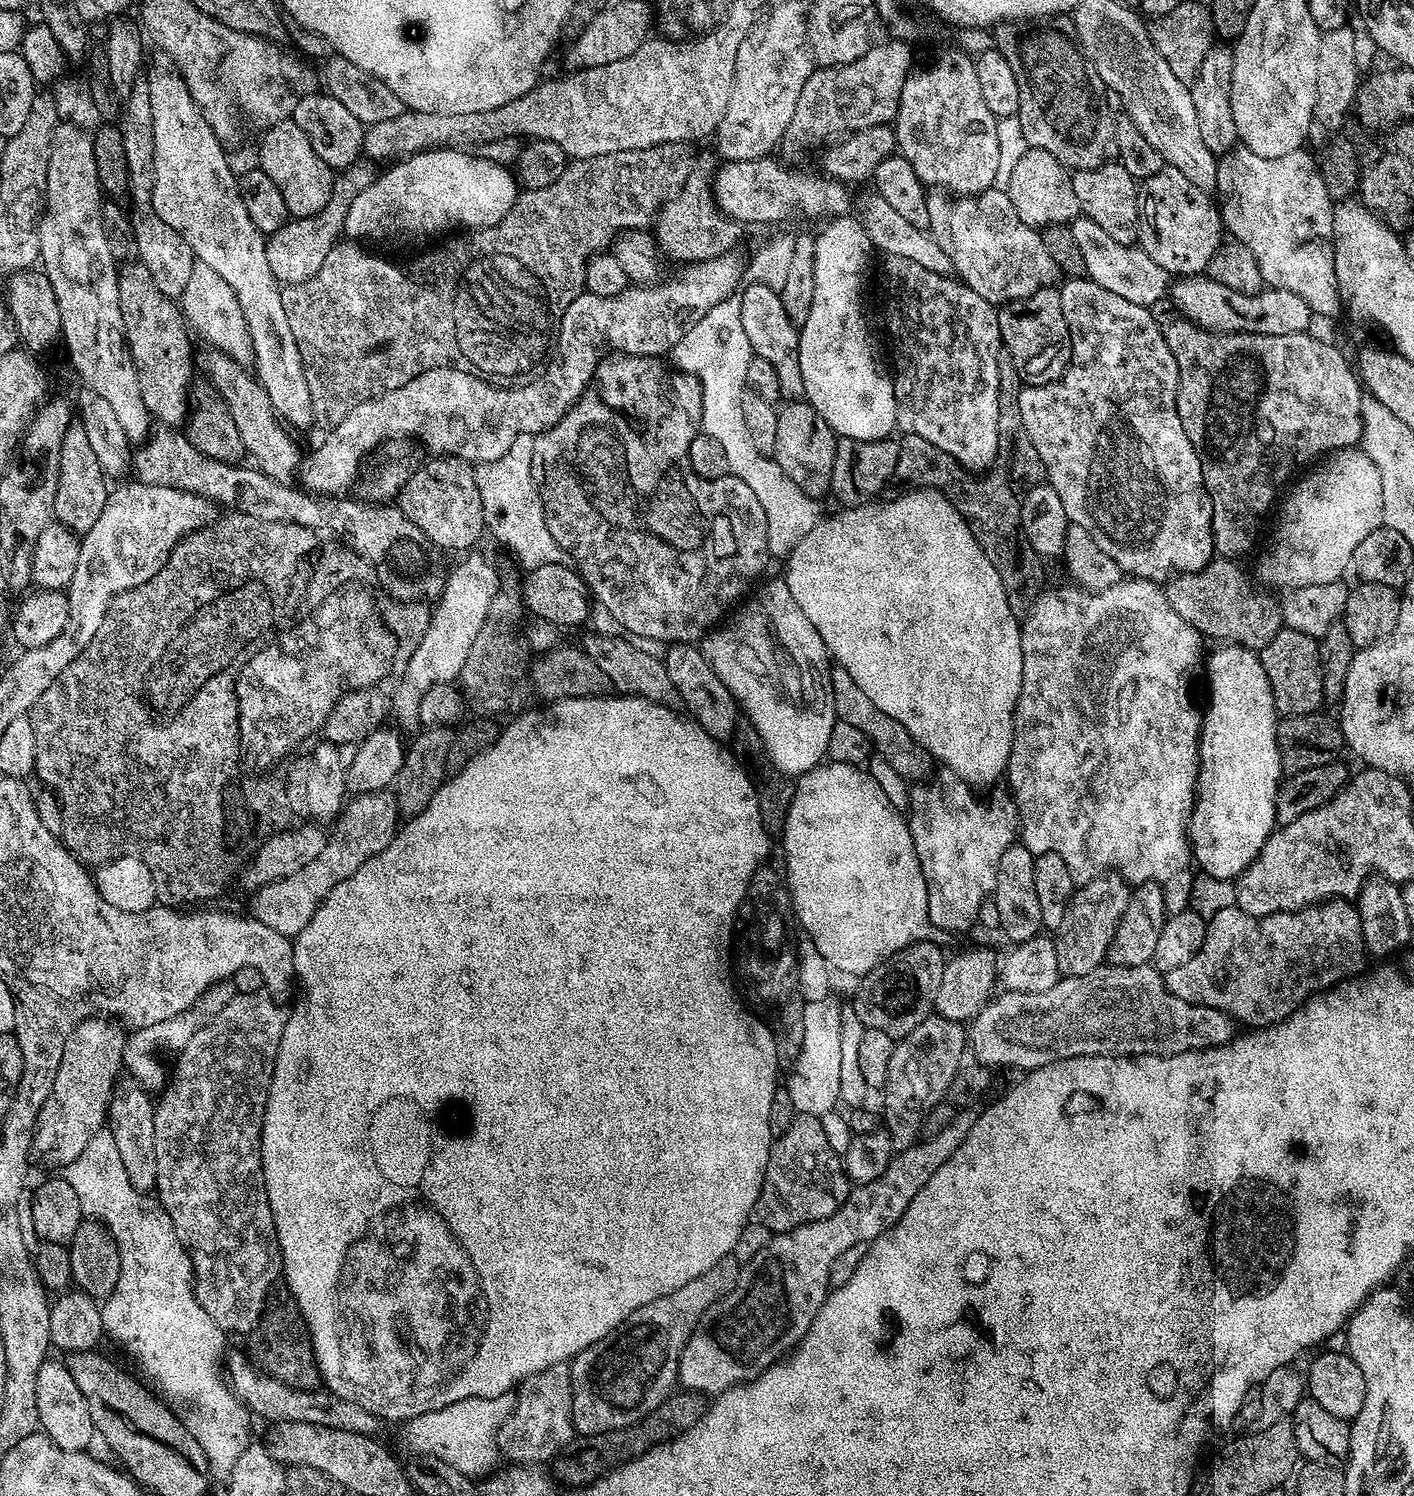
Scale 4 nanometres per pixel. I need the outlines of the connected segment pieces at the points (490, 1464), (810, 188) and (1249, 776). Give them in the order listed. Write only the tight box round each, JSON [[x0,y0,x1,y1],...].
[[407,1392,516,1478],[714,159,849,226],[1188,646,1282,881]]

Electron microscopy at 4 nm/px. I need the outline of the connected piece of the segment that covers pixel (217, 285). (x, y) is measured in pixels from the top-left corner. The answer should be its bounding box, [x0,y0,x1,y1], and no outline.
[180,263,253,360]

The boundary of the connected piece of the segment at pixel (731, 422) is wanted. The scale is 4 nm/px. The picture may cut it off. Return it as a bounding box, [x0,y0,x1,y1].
[670,320,822,558]

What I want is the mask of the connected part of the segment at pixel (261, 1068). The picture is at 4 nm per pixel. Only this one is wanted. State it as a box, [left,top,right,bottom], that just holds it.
[154,994,289,1334]

